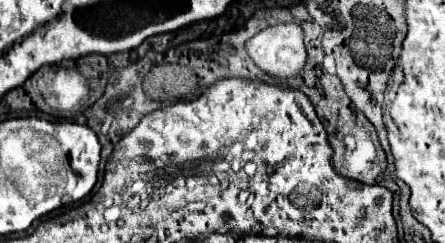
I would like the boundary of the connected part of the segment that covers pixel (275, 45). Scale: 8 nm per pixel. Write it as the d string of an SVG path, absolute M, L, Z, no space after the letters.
M296 22L276 24L246 42L246 50L258 68L278 78L290 78L306 62L304 34Z

